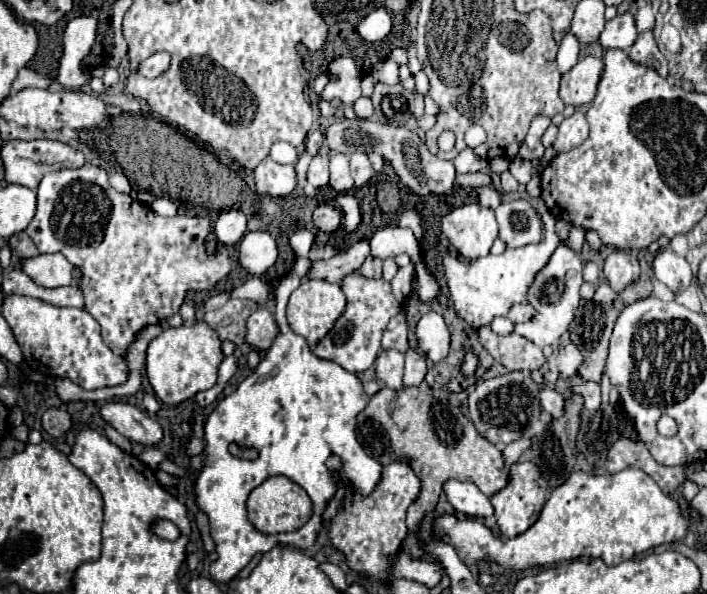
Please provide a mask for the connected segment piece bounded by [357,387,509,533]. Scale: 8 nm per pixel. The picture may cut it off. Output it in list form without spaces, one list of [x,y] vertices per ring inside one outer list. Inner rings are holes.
[[[383,387],[371,397],[367,407],[357,415],[357,441],[369,457],[379,463],[407,459],[411,469],[423,481],[417,503],[407,511],[407,527],[411,533],[421,529],[421,523],[435,511],[441,485],[447,479],[471,481],[483,495],[493,497],[509,483],[509,469],[503,453],[479,435],[457,403],[439,403],[433,395],[419,387],[403,387],[399,391]]]

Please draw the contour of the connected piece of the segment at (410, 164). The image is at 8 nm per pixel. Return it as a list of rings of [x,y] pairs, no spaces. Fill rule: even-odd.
[[[359,97],[353,103],[353,111],[359,119],[337,119],[329,125],[327,129],[327,145],[331,147],[331,151],[335,153],[345,153],[351,155],[355,151],[363,151],[363,153],[379,153],[385,161],[391,163],[393,171],[399,175],[401,183],[407,185],[413,193],[417,195],[449,195],[453,191],[453,179],[455,179],[455,169],[451,161],[443,161],[435,155],[429,153],[429,149],[425,147],[425,141],[405,129],[405,127],[391,127],[391,125],[381,125],[379,121],[367,119],[373,115],[373,105],[369,97]]]

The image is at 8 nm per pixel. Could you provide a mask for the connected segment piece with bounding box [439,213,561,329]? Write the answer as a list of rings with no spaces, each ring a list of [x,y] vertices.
[[[551,213],[543,215],[545,233],[543,239],[535,245],[525,245],[517,249],[505,249],[501,255],[485,255],[477,261],[459,261],[459,257],[451,255],[449,249],[439,247],[439,255],[443,261],[443,273],[449,287],[449,295],[455,307],[455,313],[473,325],[475,329],[491,325],[495,317],[507,317],[509,309],[517,303],[527,303],[527,291],[535,281],[535,275],[547,265],[555,247],[561,243],[555,231],[557,219]]]

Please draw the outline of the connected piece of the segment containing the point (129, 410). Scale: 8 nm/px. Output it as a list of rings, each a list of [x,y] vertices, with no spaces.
[[[107,403],[101,407],[101,417],[111,423],[121,435],[133,443],[157,445],[163,441],[163,427],[149,419],[145,411],[129,403]]]

